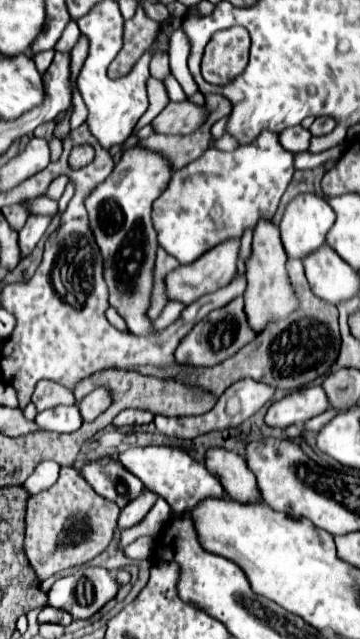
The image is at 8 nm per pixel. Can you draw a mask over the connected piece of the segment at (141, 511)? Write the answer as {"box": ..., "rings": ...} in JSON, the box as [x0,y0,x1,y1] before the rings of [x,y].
{"box":[117,489,157,529],"rings":[[[145,489],[145,493],[143,493],[141,497],[137,497],[137,501],[131,501],[131,503],[121,511],[119,521],[117,521],[119,529],[129,529],[129,527],[137,525],[137,523],[149,513],[149,509],[153,507],[153,501],[155,501],[155,499],[157,499],[155,493],[149,493],[149,491]]]}

